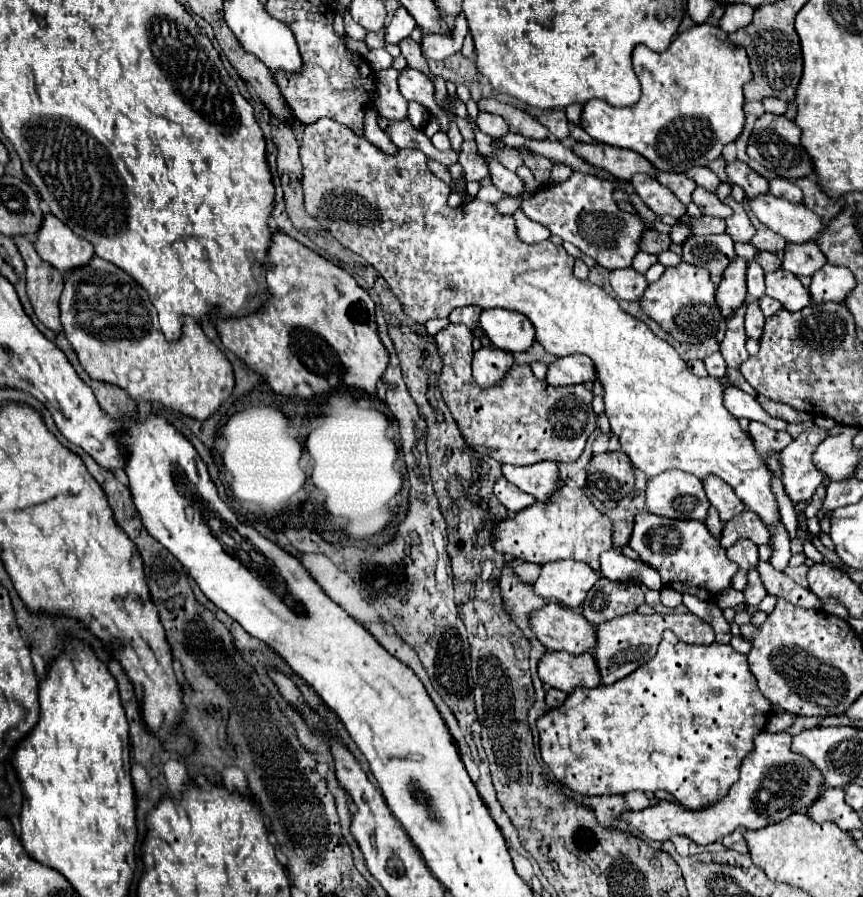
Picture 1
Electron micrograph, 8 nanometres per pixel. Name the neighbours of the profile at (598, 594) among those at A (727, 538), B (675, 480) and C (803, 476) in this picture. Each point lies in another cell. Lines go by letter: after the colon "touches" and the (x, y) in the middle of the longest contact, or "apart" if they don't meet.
A: apart
B: apart
C: apart

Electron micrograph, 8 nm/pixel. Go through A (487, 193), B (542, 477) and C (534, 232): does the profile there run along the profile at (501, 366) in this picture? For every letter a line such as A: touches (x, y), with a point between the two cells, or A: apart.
A: apart
B: apart
C: apart

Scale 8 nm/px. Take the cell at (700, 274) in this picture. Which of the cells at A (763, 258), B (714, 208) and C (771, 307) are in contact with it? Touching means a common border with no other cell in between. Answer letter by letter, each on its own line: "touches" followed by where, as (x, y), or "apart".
A: apart
B: apart
C: apart

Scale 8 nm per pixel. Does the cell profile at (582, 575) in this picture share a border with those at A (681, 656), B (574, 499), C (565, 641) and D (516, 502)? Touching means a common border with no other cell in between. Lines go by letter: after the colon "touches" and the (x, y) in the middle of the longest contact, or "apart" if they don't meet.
A: apart
B: touches (573, 559)
C: touches (561, 604)
D: apart

